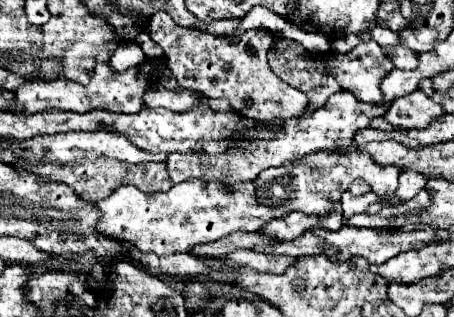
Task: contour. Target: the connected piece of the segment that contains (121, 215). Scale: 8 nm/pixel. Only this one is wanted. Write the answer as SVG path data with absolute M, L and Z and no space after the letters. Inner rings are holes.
M322 151L308 155L304 163L262 171L258 181L236 183L234 187L194 179L174 185L166 193L148 195L134 185L124 185L118 187L110 197L94 203L100 211L96 231L106 233L108 237L130 241L142 253L188 253L198 243L210 243L234 231L258 231L264 227L264 223L288 211L326 217L332 207L340 203L340 197L348 185L358 177L366 179L371 190L378 195L395 192L398 175L398 167L376 167L368 155L336 155ZM312 163L316 163L316 171L308 171Z

